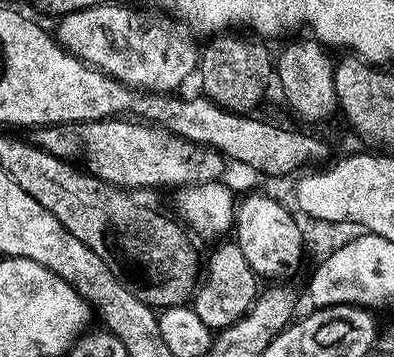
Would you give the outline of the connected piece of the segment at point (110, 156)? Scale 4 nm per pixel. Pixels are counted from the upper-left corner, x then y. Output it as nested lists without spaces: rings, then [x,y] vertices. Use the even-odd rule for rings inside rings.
[[[115,116],[107,118],[105,122],[70,122],[66,126],[40,126],[33,134],[35,146],[57,158],[77,160],[95,178],[101,178],[103,182],[119,188],[177,188],[193,182],[215,182],[223,177],[224,158],[218,151],[197,142],[189,142],[179,134],[171,134],[168,130],[142,120],[123,120]]]

